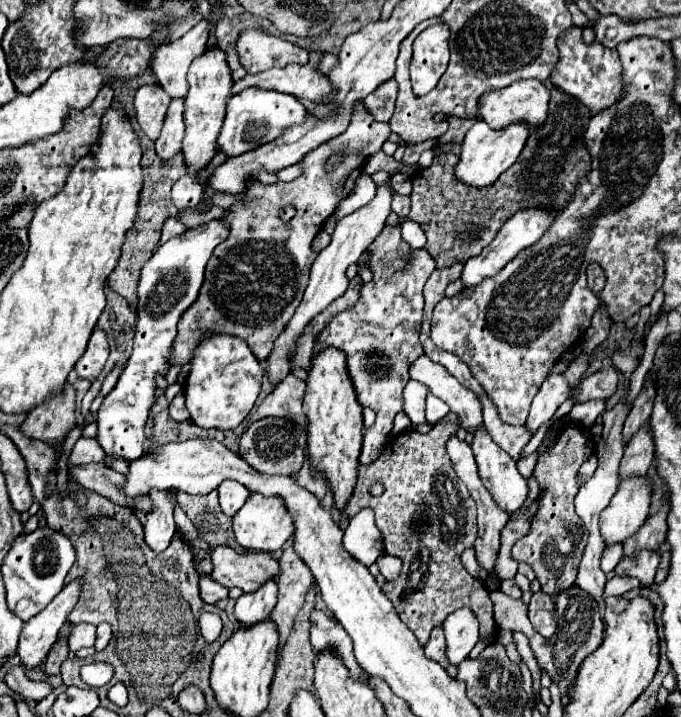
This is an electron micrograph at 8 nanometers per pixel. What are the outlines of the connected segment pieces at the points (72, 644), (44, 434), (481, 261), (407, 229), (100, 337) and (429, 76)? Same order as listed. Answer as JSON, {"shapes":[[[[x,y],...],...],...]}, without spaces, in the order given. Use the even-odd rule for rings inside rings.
{"shapes":[[[[81,623],[73,629],[73,633],[69,635],[69,649],[73,653],[77,653],[79,649],[85,647],[95,647],[95,625],[91,623]]],[[[65,383],[61,397],[47,399],[41,407],[33,409],[31,415],[19,425],[27,437],[45,441],[51,447],[63,445],[67,435],[77,427],[75,423],[75,389],[71,383]]],[[[525,209],[525,211],[517,211],[517,215],[513,215],[497,233],[497,237],[481,251],[481,255],[469,259],[465,263],[465,269],[463,269],[463,275],[461,275],[461,281],[463,281],[463,287],[475,287],[479,285],[485,277],[493,277],[497,275],[513,257],[517,257],[519,251],[527,249],[529,245],[533,245],[535,241],[541,239],[543,231],[549,229],[551,221],[553,221],[553,213],[549,211],[541,211],[541,209]]],[[[405,219],[405,221],[401,223],[401,235],[403,235],[403,239],[405,239],[409,245],[413,245],[415,249],[421,249],[421,247],[425,245],[425,233],[423,233],[421,227],[419,227],[415,221],[411,221],[411,219]]],[[[95,329],[93,335],[91,335],[91,339],[89,339],[85,355],[75,365],[77,375],[83,377],[83,379],[93,381],[103,371],[103,367],[107,363],[107,357],[109,357],[107,337],[105,337],[105,333],[101,329]]],[[[433,25],[413,43],[411,85],[415,95],[427,95],[435,89],[449,63],[449,27]]]]}

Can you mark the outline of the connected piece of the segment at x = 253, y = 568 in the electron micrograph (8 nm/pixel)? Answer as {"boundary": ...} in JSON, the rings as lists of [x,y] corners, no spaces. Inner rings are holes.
{"boundary":[[[217,545],[211,549],[213,573],[211,577],[225,587],[239,587],[245,593],[257,591],[261,583],[277,577],[279,563],[263,551],[253,553],[237,553],[231,547]]]}

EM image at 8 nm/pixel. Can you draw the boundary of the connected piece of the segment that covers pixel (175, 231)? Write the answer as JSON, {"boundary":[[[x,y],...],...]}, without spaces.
{"boundary":[[[169,217],[167,221],[165,221],[165,225],[163,225],[163,233],[161,233],[161,243],[165,243],[165,241],[169,241],[171,237],[177,237],[177,235],[181,235],[185,231],[185,225],[177,219],[177,217]]]}

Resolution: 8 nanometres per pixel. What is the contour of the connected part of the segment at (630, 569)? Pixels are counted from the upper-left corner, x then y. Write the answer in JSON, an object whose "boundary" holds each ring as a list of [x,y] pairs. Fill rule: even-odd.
{"boundary":[[[643,551],[635,563],[621,561],[615,571],[625,571],[625,575],[631,575],[635,579],[641,579],[645,587],[649,587],[655,579],[655,571],[659,565],[659,553],[657,551]]]}

